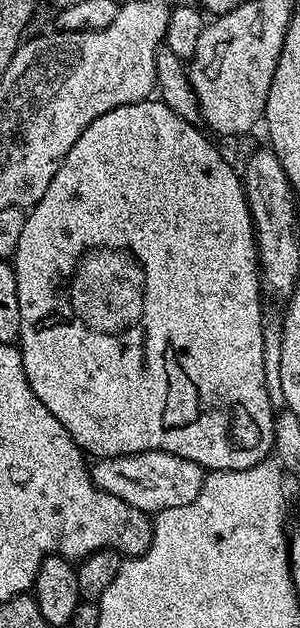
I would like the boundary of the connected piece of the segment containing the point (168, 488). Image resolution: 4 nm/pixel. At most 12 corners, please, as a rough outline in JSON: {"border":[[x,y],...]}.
{"border":[[165,450],[93,461],[94,484],[155,516],[206,471]]}

